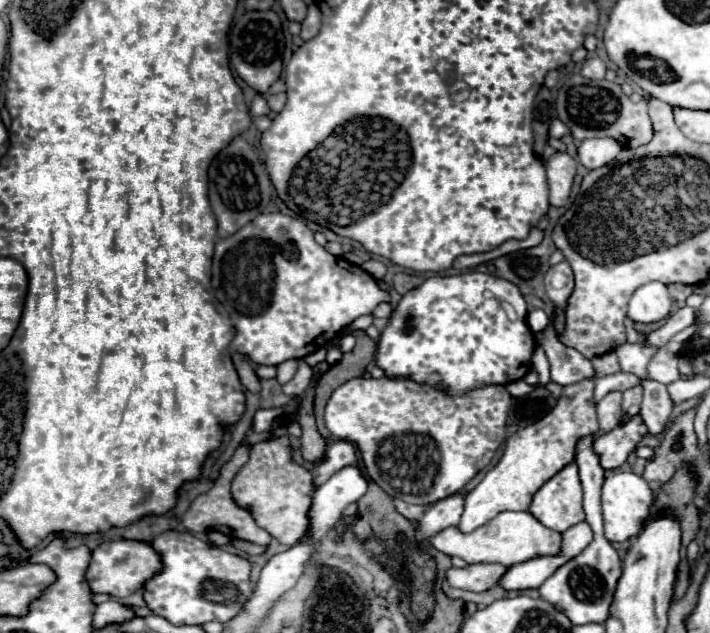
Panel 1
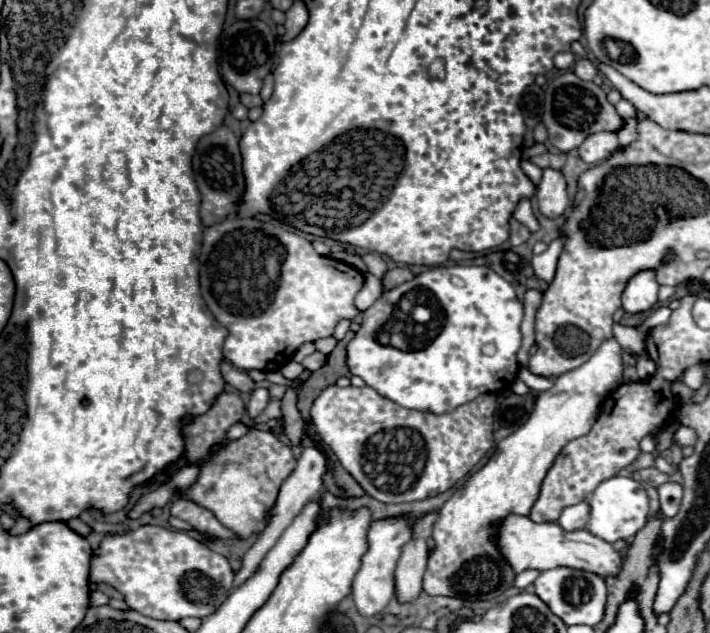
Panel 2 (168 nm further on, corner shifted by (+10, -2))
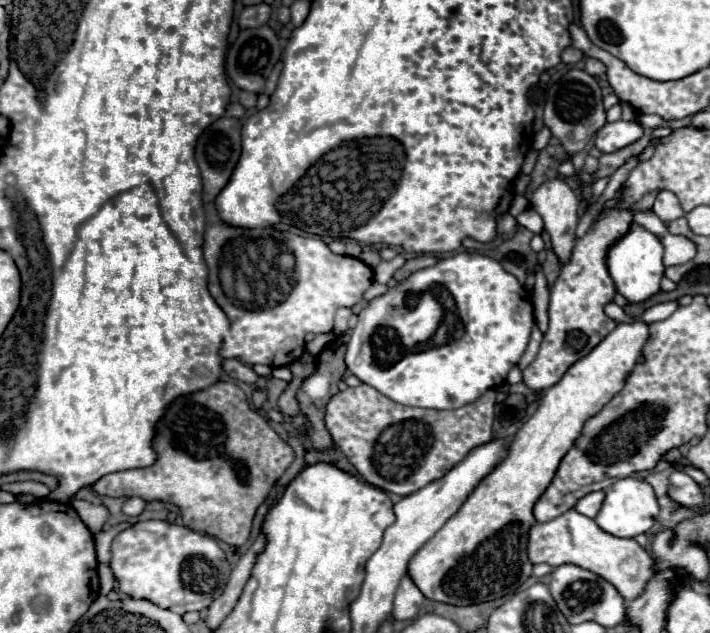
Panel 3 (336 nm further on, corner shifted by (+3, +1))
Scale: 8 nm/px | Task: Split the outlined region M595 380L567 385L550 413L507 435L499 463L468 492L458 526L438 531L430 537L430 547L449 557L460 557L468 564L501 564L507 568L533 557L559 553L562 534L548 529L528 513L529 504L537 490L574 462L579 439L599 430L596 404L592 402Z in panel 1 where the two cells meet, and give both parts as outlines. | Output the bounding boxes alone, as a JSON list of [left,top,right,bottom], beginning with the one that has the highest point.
[[458,379,599,533],[429,511,561,568]]

